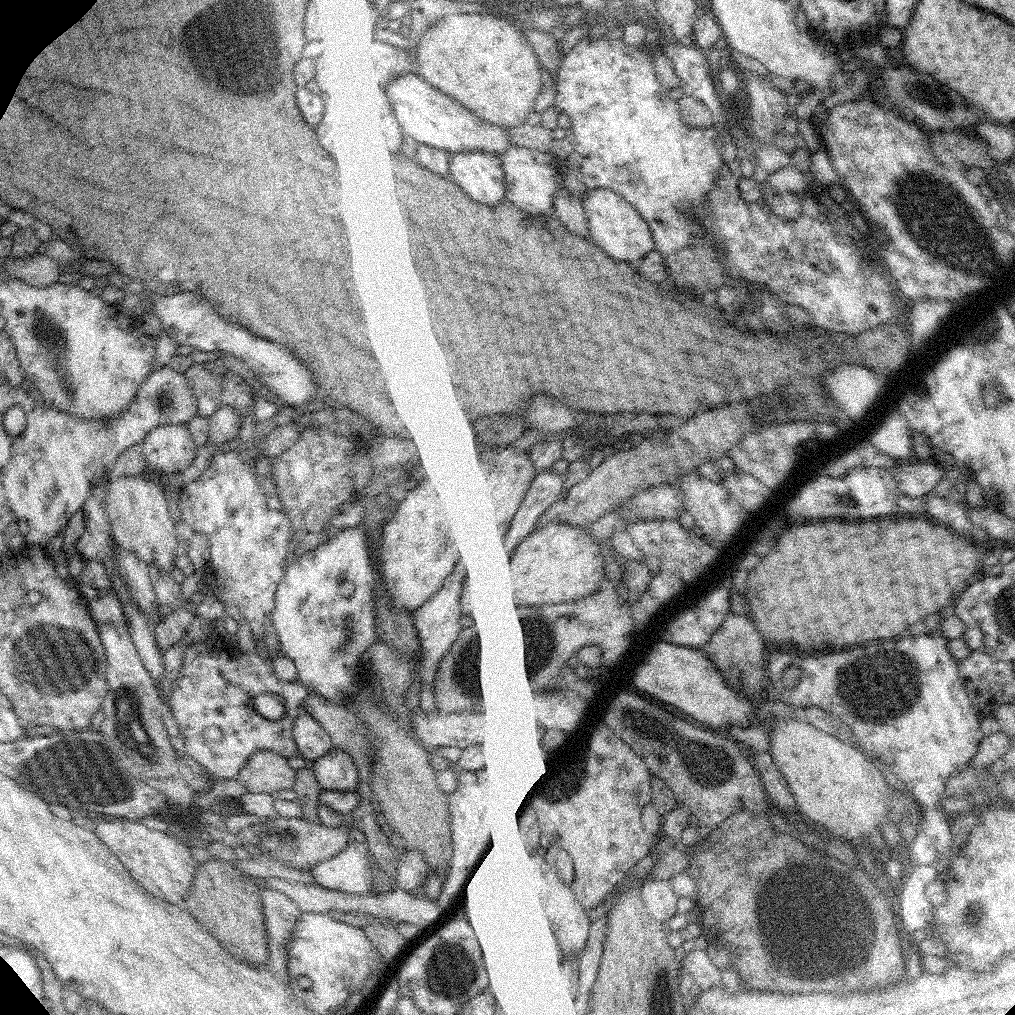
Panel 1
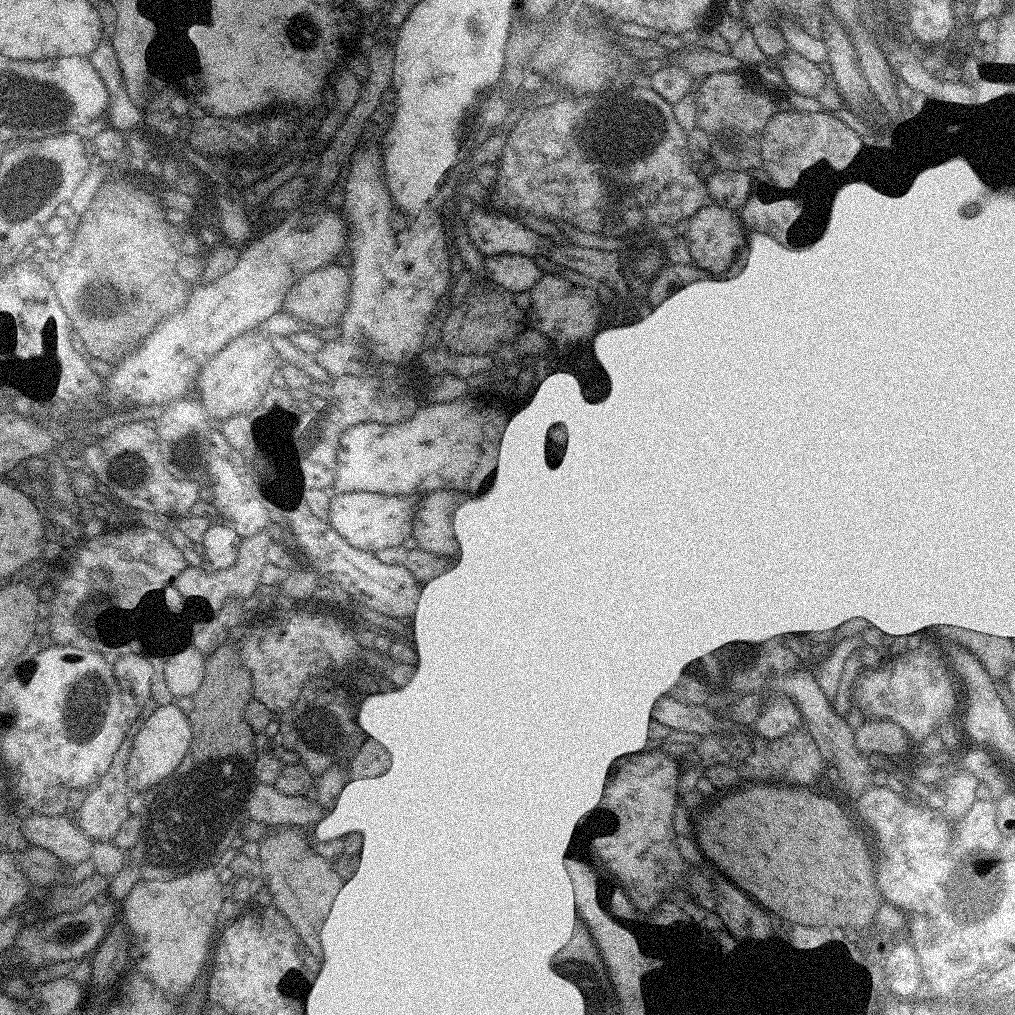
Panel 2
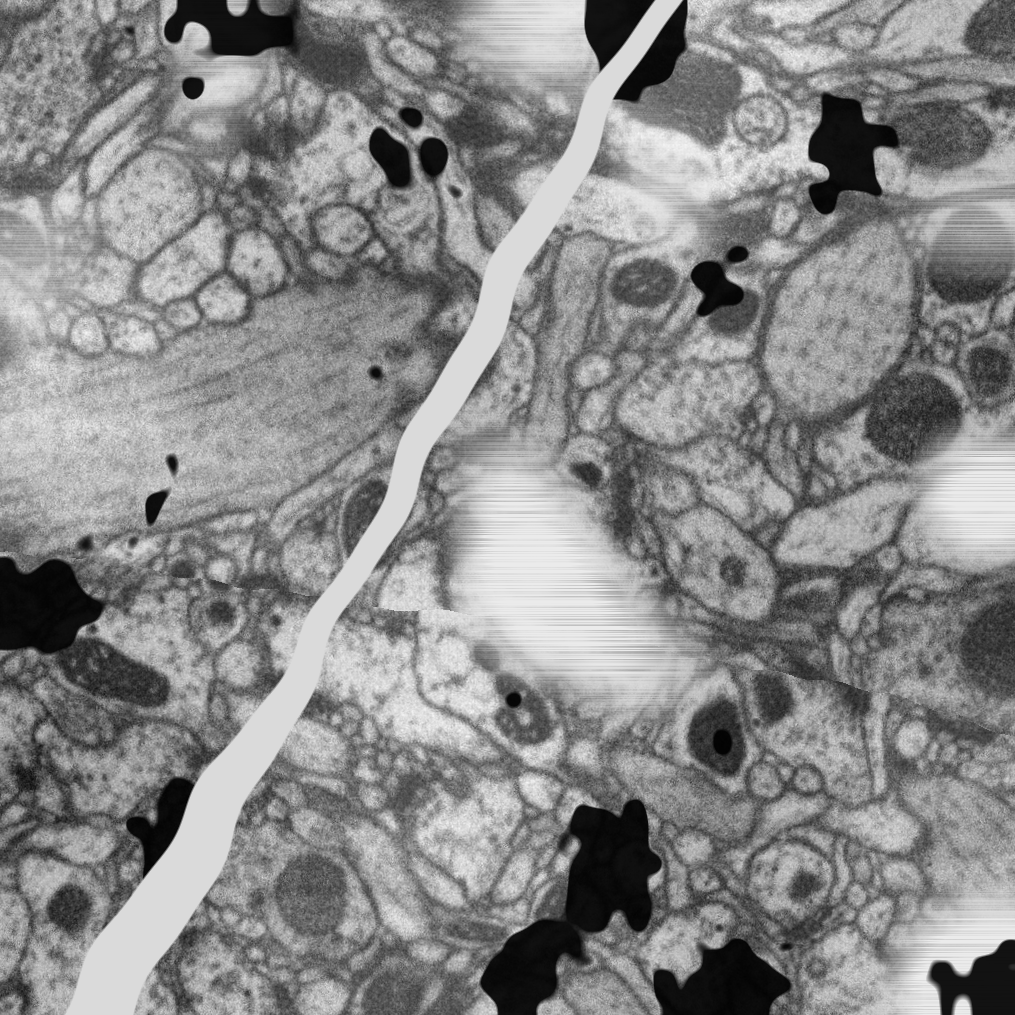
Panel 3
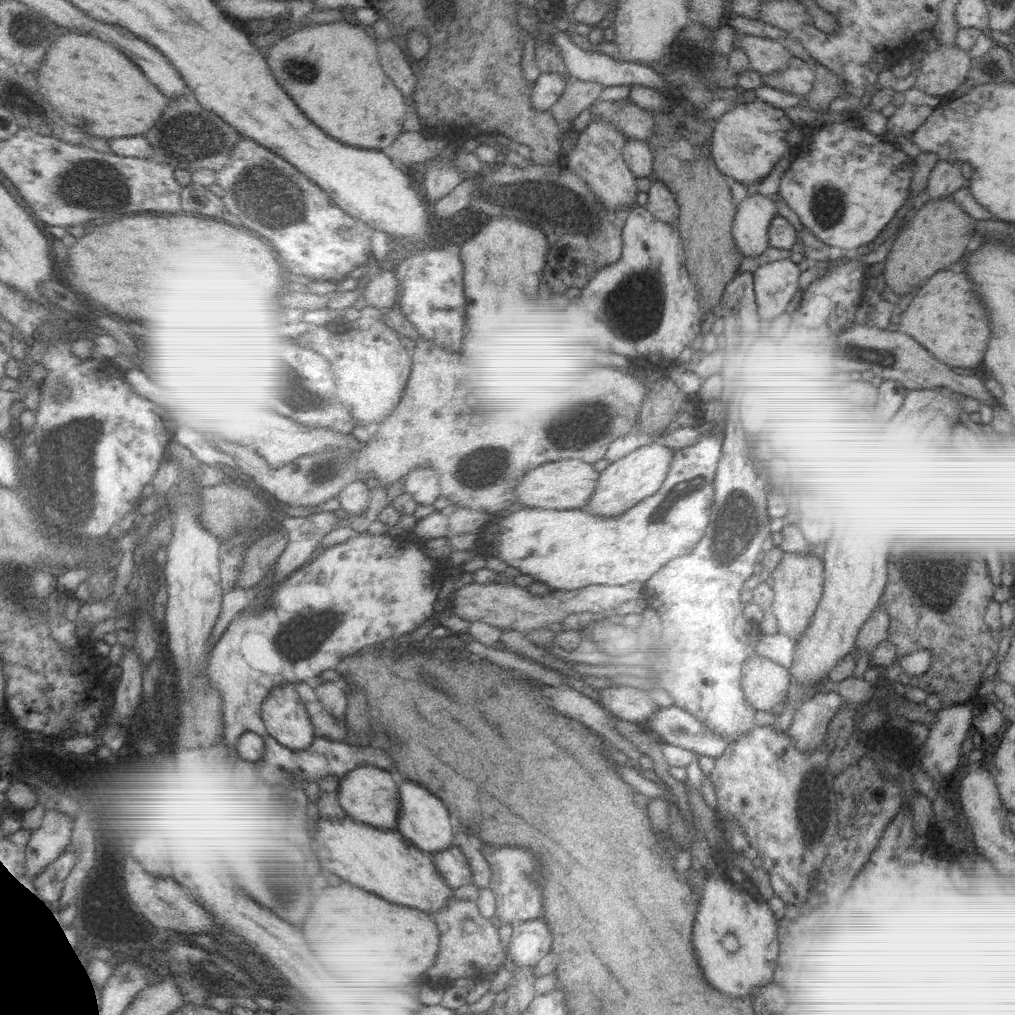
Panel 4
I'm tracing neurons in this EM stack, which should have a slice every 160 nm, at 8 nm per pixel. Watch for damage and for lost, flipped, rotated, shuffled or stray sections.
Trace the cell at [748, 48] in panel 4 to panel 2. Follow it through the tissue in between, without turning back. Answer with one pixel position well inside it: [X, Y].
[102, 812]

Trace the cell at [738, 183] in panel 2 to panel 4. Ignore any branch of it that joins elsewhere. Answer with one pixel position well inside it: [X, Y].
[452, 863]

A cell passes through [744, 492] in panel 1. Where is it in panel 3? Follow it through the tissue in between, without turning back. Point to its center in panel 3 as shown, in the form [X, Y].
[593, 369]

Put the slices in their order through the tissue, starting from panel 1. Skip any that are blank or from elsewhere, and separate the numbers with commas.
1, 3, 4, 2

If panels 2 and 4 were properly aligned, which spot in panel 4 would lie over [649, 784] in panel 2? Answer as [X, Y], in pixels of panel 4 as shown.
[318, 273]

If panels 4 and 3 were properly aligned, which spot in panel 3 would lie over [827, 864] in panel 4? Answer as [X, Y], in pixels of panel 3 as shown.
[71, 677]

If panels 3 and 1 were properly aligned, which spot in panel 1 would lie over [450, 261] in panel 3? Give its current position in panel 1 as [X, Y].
[699, 334]

